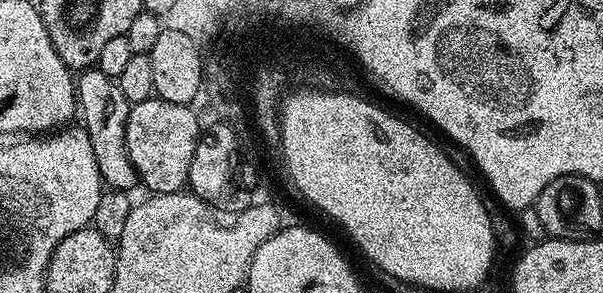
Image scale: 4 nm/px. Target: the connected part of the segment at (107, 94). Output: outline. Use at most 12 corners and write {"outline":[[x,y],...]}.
{"outline":[[96,67],[75,77],[79,121],[97,174],[138,188],[127,155],[129,101]]}

